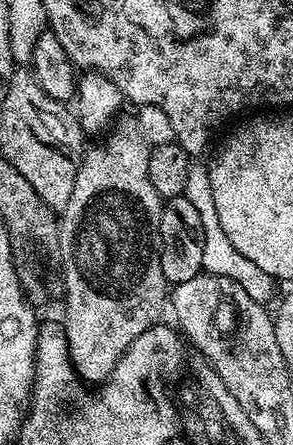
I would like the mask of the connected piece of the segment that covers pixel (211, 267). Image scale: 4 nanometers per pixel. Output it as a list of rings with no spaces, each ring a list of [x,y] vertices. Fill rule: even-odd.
[[[195,164],[189,170],[189,176],[186,178],[186,190],[184,196],[189,198],[189,202],[196,207],[200,214],[202,230],[205,234],[205,244],[202,247],[202,264],[204,271],[207,271],[213,276],[229,278],[230,281],[237,282],[245,294],[249,295],[253,301],[261,305],[268,305],[276,299],[275,287],[277,281],[275,277],[265,274],[261,266],[254,265],[249,259],[245,258],[237,250],[229,238],[225,235],[225,230],[221,227],[221,222],[218,221],[213,203],[213,190],[210,189],[209,176],[206,167]]]

